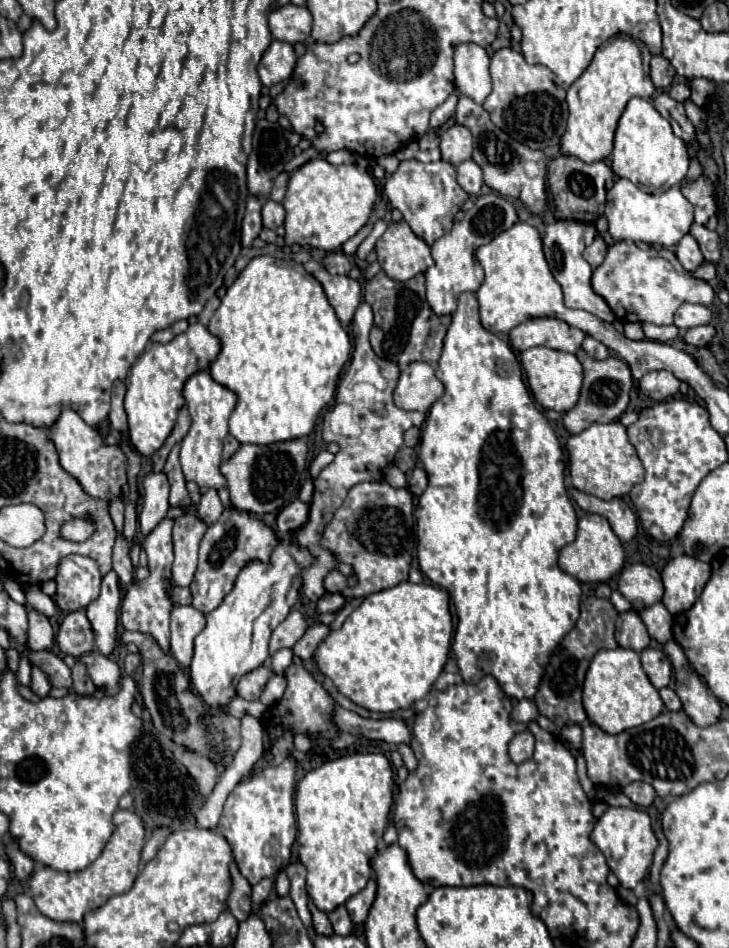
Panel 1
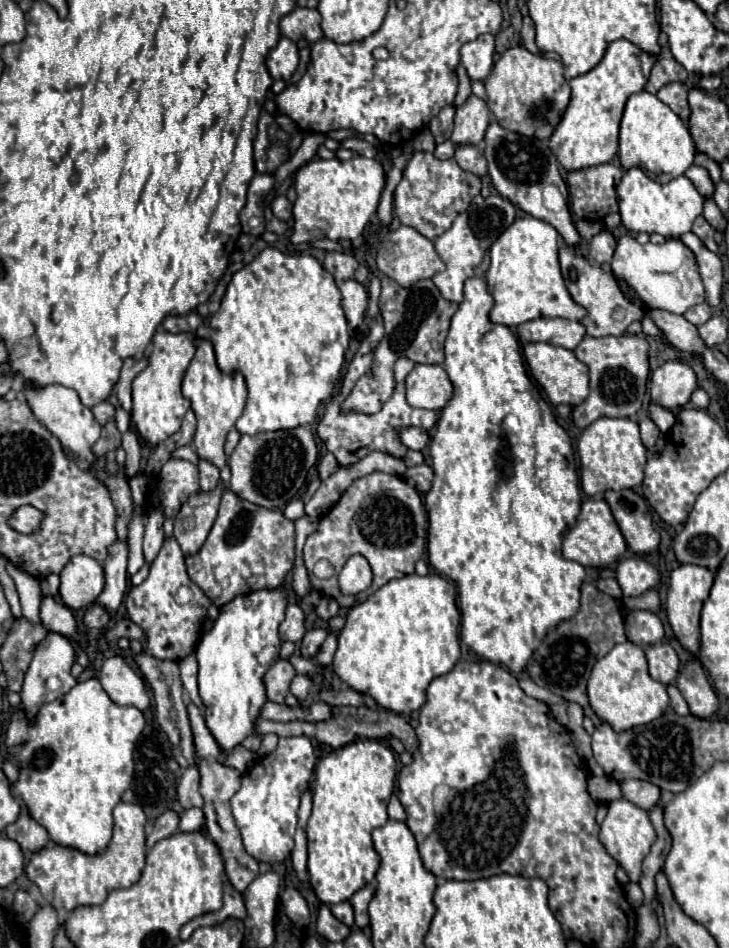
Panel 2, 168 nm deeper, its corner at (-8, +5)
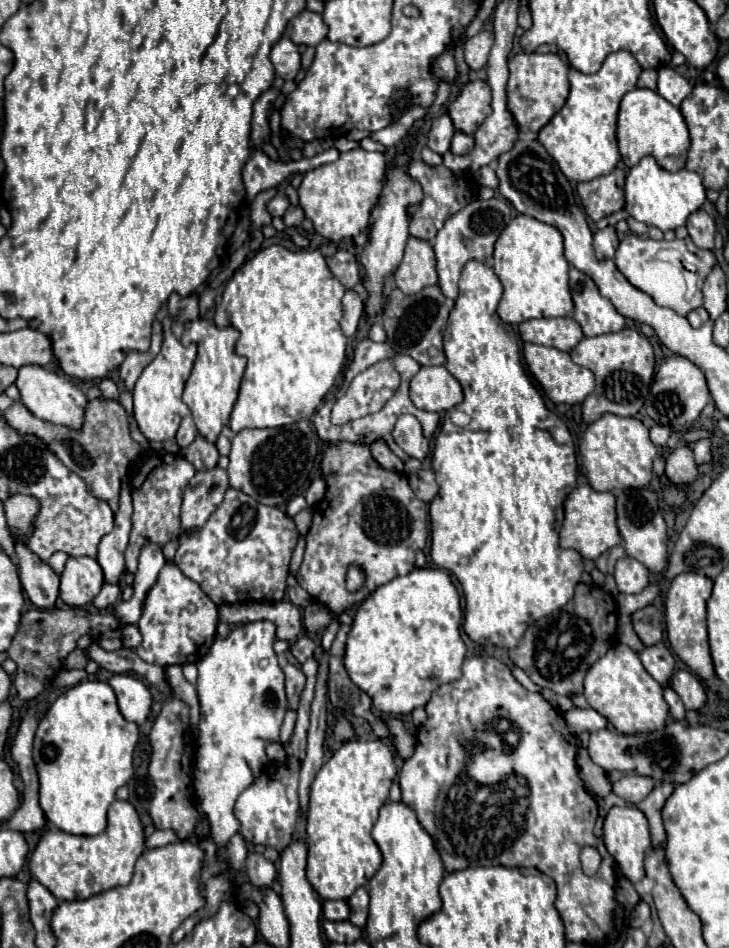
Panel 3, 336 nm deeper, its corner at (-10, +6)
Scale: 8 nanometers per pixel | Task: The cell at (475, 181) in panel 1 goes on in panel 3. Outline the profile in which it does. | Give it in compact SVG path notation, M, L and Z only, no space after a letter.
M455 132L453 142L451 142L451 152L463 156L463 154L469 154L473 148L475 148L473 136L467 136L467 134L463 134L463 132Z

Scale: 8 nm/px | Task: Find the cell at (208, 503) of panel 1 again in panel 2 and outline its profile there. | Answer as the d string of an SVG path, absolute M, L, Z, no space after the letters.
M201 459L199 461L199 481L201 481L203 491L215 489L215 485L219 483L219 469L213 463Z

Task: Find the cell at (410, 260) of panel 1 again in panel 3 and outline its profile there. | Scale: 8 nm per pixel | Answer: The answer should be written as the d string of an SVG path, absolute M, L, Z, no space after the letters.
M411 236L405 246L405 256L393 272L393 280L403 294L415 294L425 286L437 284L435 266L437 260L433 246L427 240Z

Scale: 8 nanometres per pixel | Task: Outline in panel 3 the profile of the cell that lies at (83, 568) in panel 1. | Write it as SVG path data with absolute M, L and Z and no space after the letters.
M77 556L69 558L61 574L61 600L67 606L83 608L103 588L103 570L95 558Z

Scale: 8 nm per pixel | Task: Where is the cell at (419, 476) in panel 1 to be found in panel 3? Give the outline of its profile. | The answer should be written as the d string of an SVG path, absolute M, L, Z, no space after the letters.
M419 470L415 474L409 474L409 486L413 488L415 496L419 496L419 500L423 502L431 502L437 492L439 492L439 486L435 482L435 472L433 470Z

